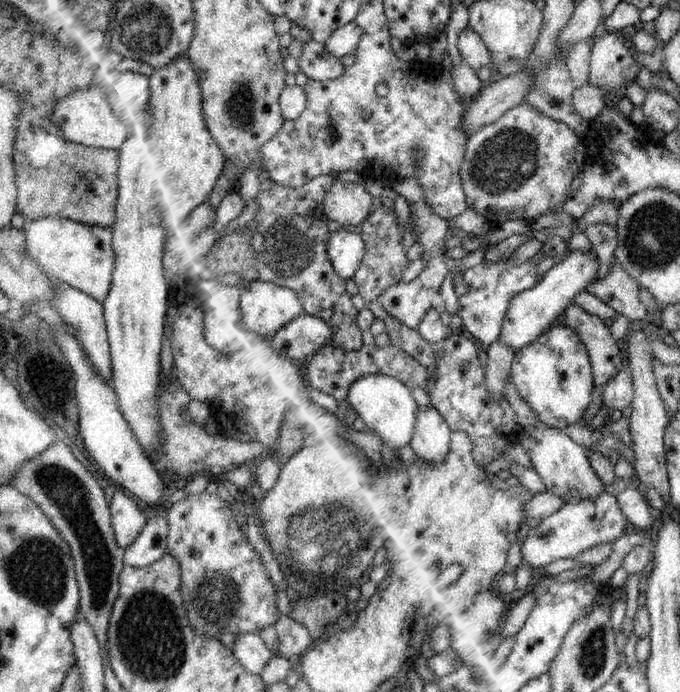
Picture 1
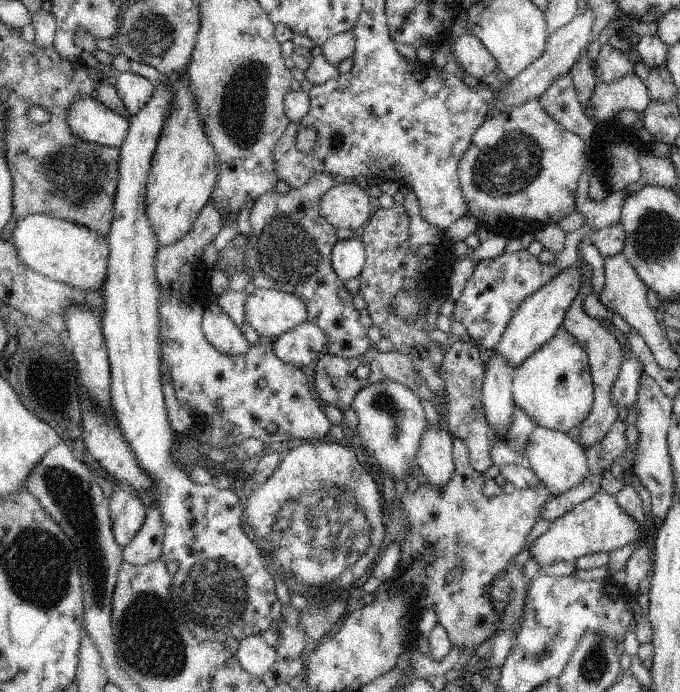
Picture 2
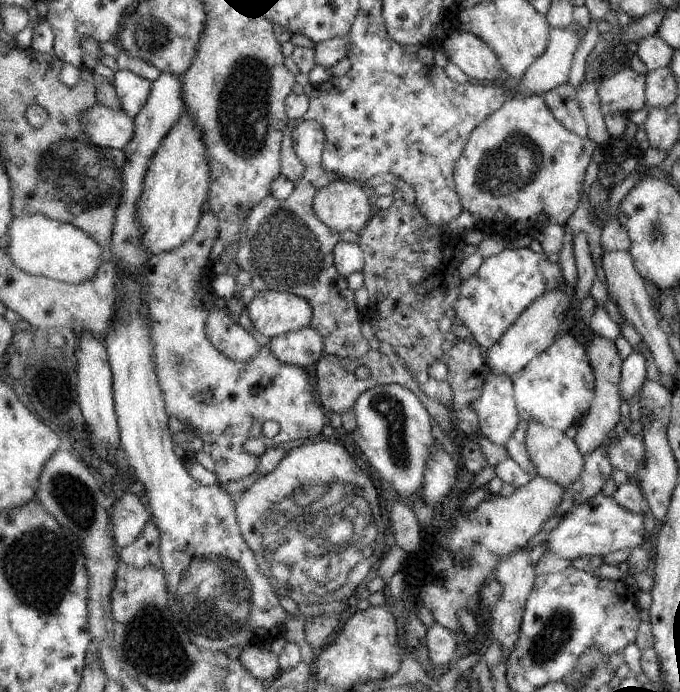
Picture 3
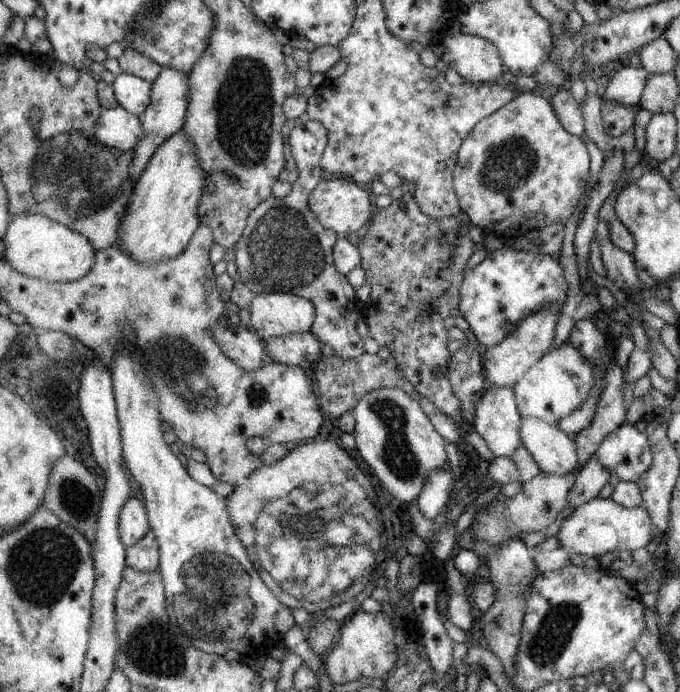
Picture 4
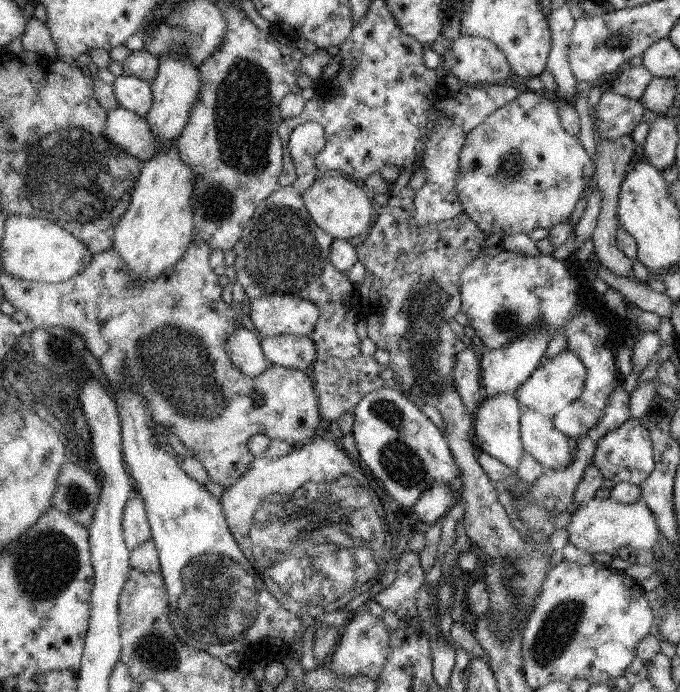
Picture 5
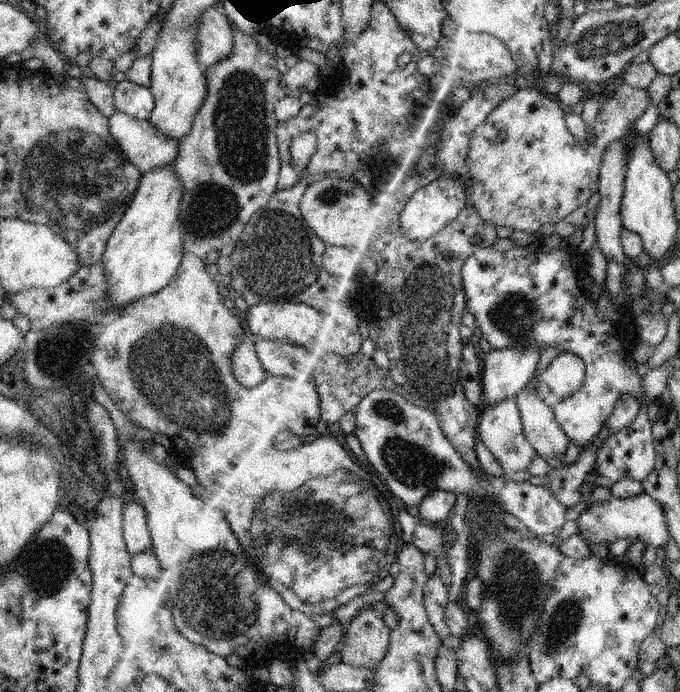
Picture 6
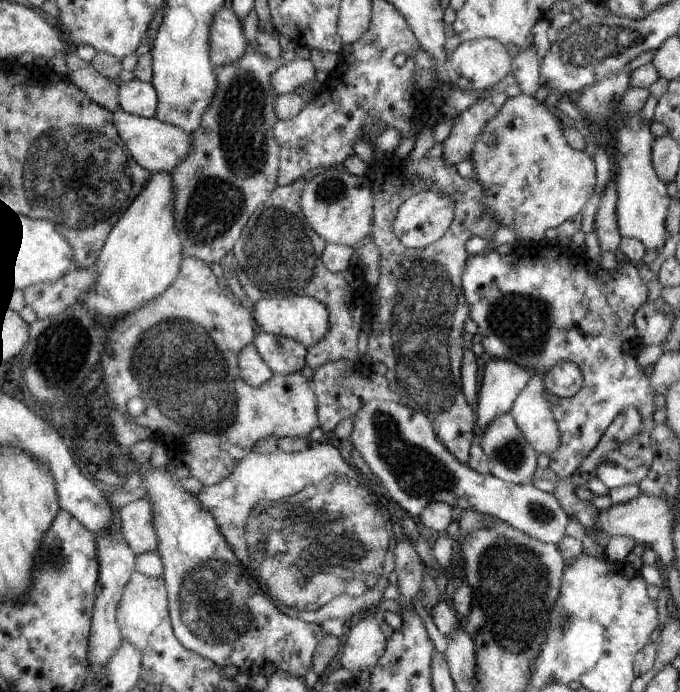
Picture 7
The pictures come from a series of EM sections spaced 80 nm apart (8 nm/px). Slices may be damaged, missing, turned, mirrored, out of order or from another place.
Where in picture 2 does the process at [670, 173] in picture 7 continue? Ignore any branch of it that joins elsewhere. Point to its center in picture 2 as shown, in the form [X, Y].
[662, 121]

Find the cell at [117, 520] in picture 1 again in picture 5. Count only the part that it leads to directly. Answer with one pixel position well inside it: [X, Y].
[137, 528]

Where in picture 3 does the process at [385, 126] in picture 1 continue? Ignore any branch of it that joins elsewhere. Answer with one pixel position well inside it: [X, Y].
[393, 114]

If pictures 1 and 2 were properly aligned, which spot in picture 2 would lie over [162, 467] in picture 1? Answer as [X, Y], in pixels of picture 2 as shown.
[160, 464]

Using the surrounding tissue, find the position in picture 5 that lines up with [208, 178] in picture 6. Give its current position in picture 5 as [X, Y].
[210, 173]

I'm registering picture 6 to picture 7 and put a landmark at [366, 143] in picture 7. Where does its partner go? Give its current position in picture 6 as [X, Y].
[364, 148]

